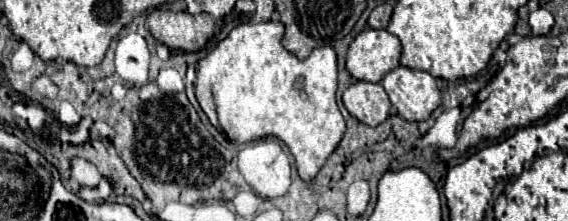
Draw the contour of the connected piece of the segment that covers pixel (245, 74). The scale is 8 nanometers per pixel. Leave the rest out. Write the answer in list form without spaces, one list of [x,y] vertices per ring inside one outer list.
[[[259,22],[259,24],[239,24],[235,26],[225,40],[221,40],[213,52],[199,60],[195,96],[207,118],[213,126],[223,130],[231,142],[243,144],[259,140],[265,136],[275,136],[283,140],[291,154],[295,156],[299,176],[309,182],[317,176],[325,160],[339,146],[345,120],[337,108],[335,90],[337,90],[337,58],[331,46],[315,48],[303,62],[295,54],[283,48],[283,24],[281,22]]]

